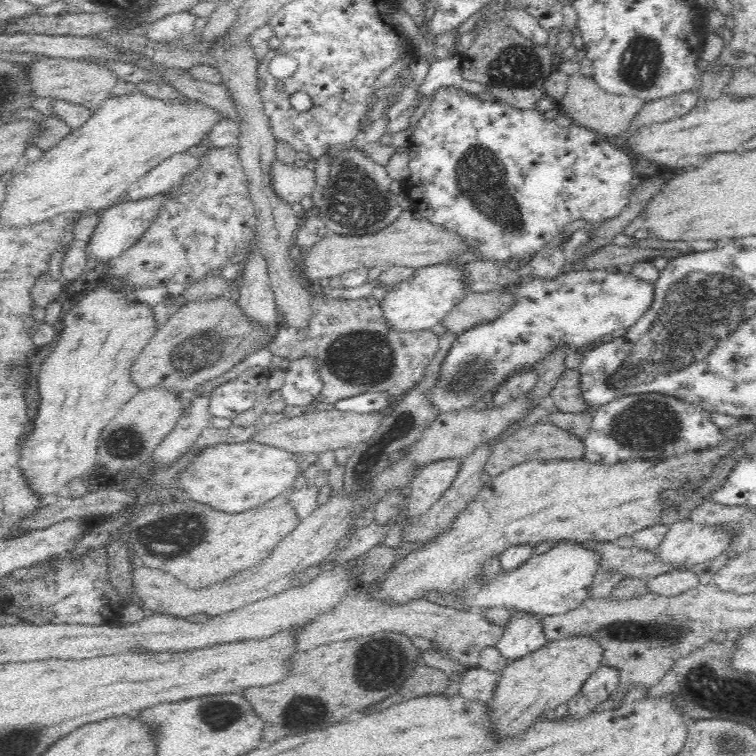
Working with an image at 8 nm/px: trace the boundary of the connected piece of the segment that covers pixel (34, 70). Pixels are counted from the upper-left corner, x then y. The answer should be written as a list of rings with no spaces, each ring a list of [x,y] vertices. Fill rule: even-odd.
[[[46,58],[28,64],[28,83],[33,89],[32,96],[50,97],[52,100],[64,100],[92,110],[94,113],[108,99],[111,90],[118,84],[119,77],[106,66],[99,66],[88,61],[66,58]]]

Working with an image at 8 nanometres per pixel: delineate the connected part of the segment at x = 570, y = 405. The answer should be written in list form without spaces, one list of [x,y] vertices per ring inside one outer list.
[[[566,369],[549,394],[552,409],[560,412],[586,412],[588,403],[582,397],[579,369]]]

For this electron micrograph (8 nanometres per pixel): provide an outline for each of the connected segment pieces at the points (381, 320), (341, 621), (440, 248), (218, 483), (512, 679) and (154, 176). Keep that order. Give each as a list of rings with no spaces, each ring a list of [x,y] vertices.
[[[320,294],[313,296],[312,315],[305,329],[296,329],[292,325],[275,328],[272,340],[267,348],[273,355],[287,360],[288,364],[298,358],[311,356],[323,382],[323,388],[316,400],[326,404],[335,404],[343,398],[358,396],[365,392],[385,392],[391,403],[410,389],[416,387],[425,375],[425,369],[433,361],[439,347],[439,336],[432,329],[416,332],[400,332],[388,325],[379,300],[373,296],[360,299],[327,298]]]
[[[356,586],[346,592],[340,602],[332,608],[332,612],[318,615],[310,626],[300,630],[298,650],[310,650],[310,648],[318,648],[328,642],[366,636],[366,634],[374,634],[380,630],[404,633],[409,637],[421,636],[431,642],[436,642],[442,647],[442,650],[448,653],[450,659],[467,668],[474,668],[482,650],[487,647],[495,647],[501,640],[504,627],[490,624],[482,612],[445,607],[428,601],[426,598],[410,600],[404,604],[383,602],[375,596],[370,597],[364,586]]]
[[[405,210],[390,226],[374,234],[346,236],[330,233],[314,244],[310,250],[303,252],[301,271],[308,280],[319,278],[327,283],[332,278],[340,277],[345,272],[352,272],[360,267],[367,269],[379,267],[384,270],[388,265],[398,265],[420,269],[426,265],[448,263],[448,260],[454,260],[456,256],[471,249],[474,248],[470,248],[464,237],[458,233],[431,223],[413,210]]]
[[[248,441],[243,443],[220,443],[199,452],[179,474],[177,490],[186,490],[186,496],[208,504],[222,512],[244,512],[266,504],[294,484],[303,464],[303,457],[290,451]]]
[[[590,635],[575,637],[548,642],[542,649],[511,661],[500,671],[494,696],[488,701],[496,724],[494,730],[500,738],[524,732],[546,711],[568,702],[578,694],[590,674],[603,665],[604,648]]]
[[[186,152],[174,154],[174,156],[160,162],[158,166],[136,180],[134,184],[130,184],[124,200],[137,201],[168,192],[176,182],[182,182],[183,176],[186,177],[200,166],[201,161],[196,156]]]

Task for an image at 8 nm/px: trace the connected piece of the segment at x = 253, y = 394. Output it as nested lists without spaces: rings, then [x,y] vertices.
[[[248,367],[236,378],[222,383],[209,396],[212,417],[233,419],[237,414],[256,407],[261,396],[268,395],[269,368]]]

